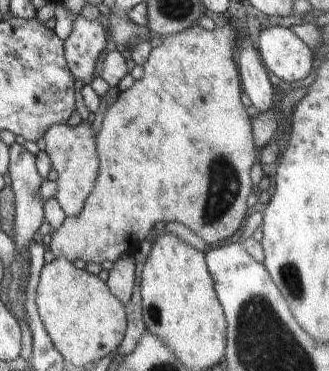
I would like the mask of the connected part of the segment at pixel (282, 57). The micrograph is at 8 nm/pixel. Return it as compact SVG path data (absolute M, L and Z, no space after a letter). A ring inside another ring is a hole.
M263 28L257 51L264 66L276 74L285 87L304 80L313 70L313 52L289 28Z

